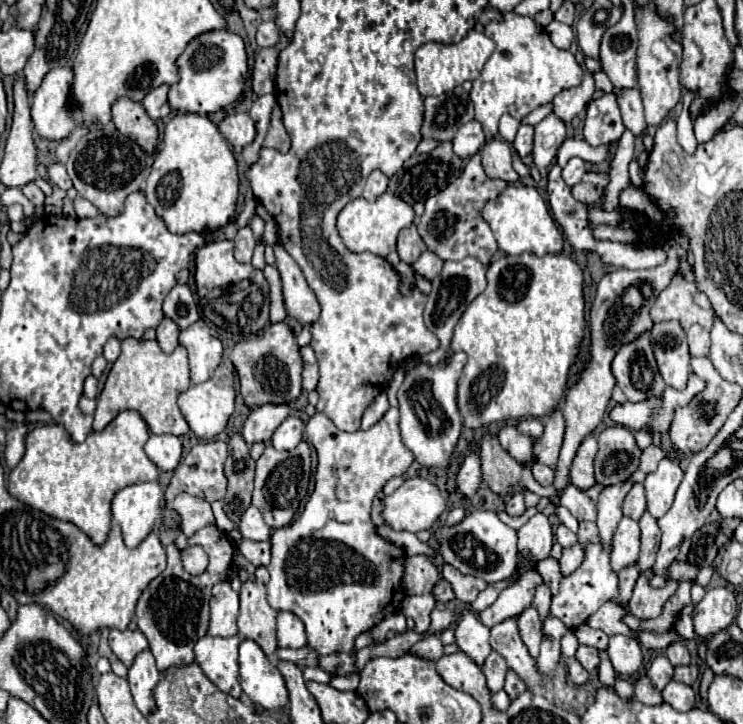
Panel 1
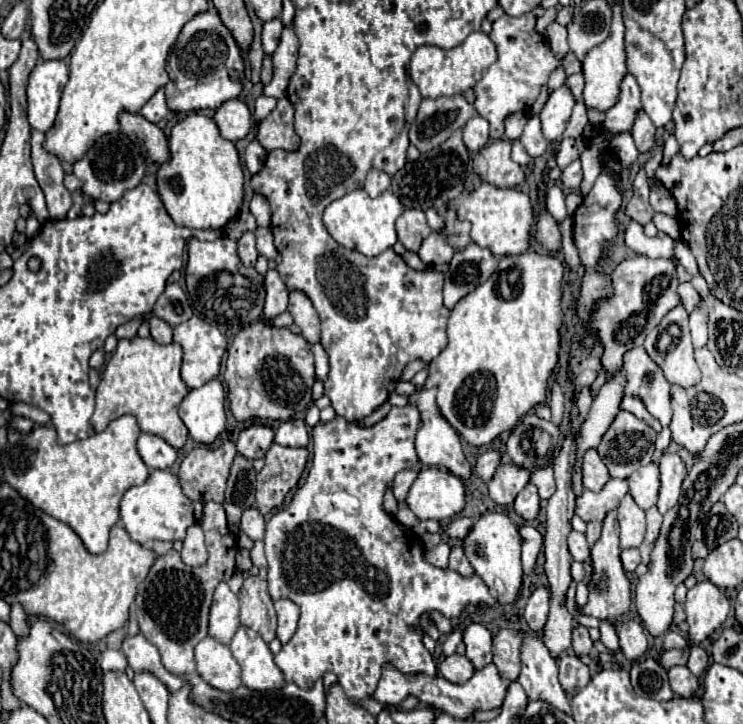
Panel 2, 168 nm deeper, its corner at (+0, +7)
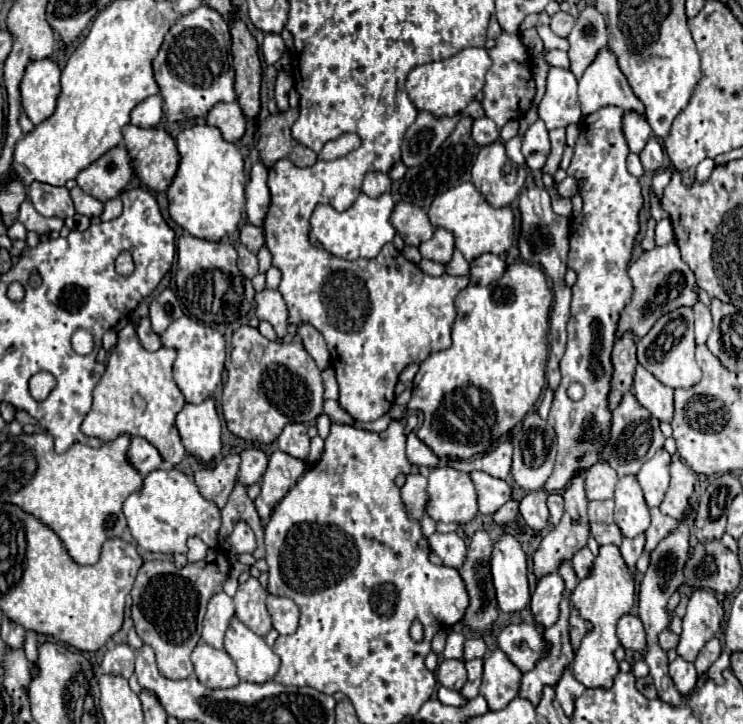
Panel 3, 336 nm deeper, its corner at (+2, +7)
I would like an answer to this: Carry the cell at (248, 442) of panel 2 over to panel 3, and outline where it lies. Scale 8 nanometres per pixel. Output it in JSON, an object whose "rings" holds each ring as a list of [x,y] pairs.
{"rings":[[[246,448],[240,452],[240,456],[242,456],[242,464],[238,478],[244,486],[250,486],[262,478],[268,464],[268,456],[260,448]]]}

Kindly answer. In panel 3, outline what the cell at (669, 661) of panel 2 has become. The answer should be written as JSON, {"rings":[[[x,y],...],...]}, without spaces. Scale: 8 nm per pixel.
{"rings":[[[700,588],[694,590],[684,614],[684,630],[680,634],[680,644],[676,648],[678,656],[682,656],[686,662],[694,662],[700,648],[720,630],[722,616],[724,610],[718,604],[714,592]]]}

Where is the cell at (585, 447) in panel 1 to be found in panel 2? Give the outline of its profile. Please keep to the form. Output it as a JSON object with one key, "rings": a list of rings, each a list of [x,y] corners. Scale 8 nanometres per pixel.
{"rings":[[[588,450],[584,454],[582,474],[584,474],[584,488],[586,490],[592,490],[592,492],[600,492],[604,488],[604,484],[610,480],[608,468],[598,458],[598,452],[596,450]]]}

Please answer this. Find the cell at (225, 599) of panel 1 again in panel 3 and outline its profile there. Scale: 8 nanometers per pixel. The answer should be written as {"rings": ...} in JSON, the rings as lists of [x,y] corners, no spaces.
{"rings":[[[218,592],[208,602],[208,612],[204,616],[204,630],[202,638],[214,648],[222,648],[224,634],[234,618],[234,602],[226,592]]]}

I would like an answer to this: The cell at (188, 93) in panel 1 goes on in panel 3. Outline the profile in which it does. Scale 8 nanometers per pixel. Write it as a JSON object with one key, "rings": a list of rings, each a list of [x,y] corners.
{"rings":[[[200,6],[182,16],[170,28],[158,56],[154,58],[154,76],[164,98],[164,116],[170,122],[202,118],[216,102],[234,102],[236,90],[228,22],[208,6]]]}

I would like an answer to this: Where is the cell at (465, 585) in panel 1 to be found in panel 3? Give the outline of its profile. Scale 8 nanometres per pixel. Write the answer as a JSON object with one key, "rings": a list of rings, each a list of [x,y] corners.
{"rings":[[[434,532],[428,540],[430,540],[430,548],[444,560],[446,566],[452,566],[458,570],[460,570],[460,566],[464,566],[468,546],[456,532],[450,532],[450,534]]]}

